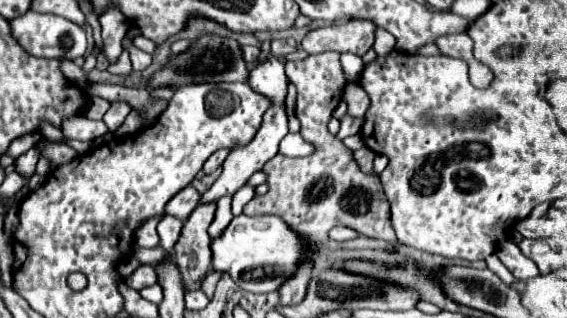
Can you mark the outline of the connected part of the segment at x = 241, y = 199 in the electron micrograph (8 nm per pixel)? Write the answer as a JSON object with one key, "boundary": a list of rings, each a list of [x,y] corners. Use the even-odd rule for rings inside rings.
{"boundary":[[[243,186],[235,196],[233,196],[233,216],[239,216],[243,206],[255,196],[255,190],[251,186]]]}

